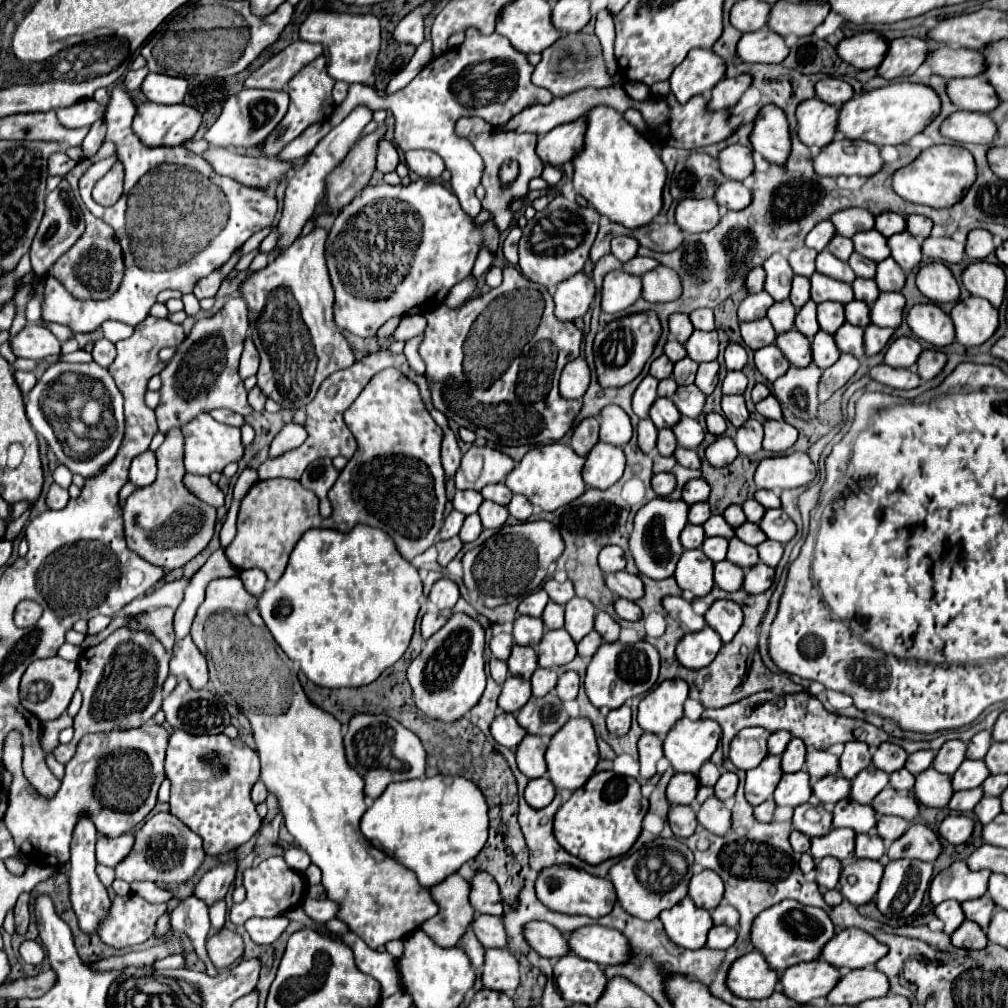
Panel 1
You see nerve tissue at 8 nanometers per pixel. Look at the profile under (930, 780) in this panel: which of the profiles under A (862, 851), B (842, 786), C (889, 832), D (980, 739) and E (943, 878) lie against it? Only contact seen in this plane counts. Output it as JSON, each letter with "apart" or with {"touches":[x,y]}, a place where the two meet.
{"A":"apart","B":"apart","C":"apart","D":"apart","E":"apart"}

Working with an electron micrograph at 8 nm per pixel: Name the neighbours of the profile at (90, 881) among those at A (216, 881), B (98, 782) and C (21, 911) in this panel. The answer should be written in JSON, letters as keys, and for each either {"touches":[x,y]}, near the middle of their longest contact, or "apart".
{"A":"apart","B":{"touches":[74,829]},"C":"apart"}

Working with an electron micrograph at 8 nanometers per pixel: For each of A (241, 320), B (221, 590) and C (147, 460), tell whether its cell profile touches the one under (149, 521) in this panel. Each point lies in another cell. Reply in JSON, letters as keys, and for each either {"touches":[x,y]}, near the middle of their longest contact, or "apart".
{"A":{"touches":[172,428]},"B":"apart","C":{"touches":[156,472]}}

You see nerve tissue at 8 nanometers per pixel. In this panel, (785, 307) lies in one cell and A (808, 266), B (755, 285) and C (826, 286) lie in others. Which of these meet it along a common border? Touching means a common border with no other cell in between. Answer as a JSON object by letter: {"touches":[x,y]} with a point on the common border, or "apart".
{"A":"apart","B":"apart","C":"apart"}

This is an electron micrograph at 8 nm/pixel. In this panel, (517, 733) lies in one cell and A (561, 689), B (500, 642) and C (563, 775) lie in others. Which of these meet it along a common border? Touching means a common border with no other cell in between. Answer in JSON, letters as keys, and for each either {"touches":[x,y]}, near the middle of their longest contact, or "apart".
{"A":"apart","B":"apart","C":"apart"}

